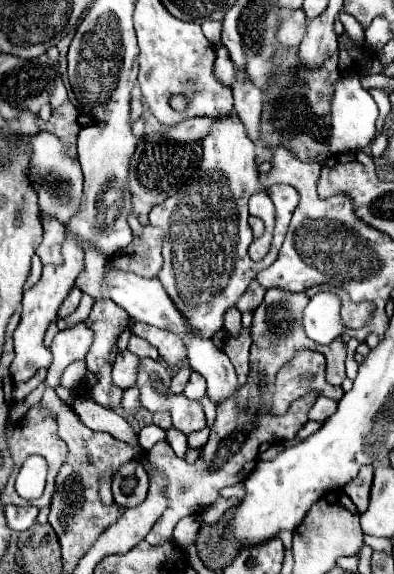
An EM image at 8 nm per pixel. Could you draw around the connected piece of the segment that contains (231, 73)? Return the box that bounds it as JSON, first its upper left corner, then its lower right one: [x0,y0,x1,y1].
[213,47,235,87]

